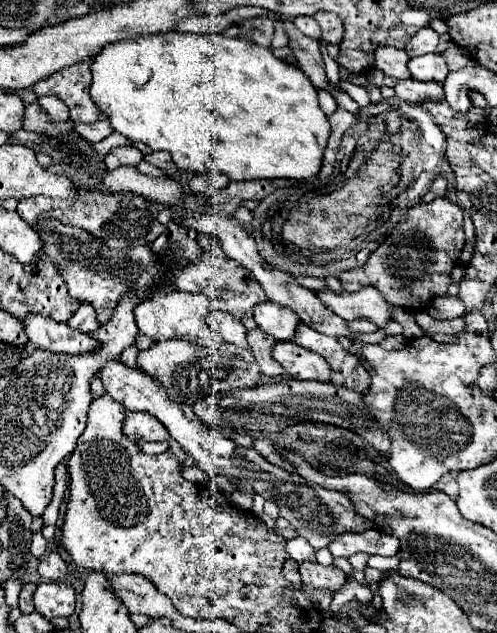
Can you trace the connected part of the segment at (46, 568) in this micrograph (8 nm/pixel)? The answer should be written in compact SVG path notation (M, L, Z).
M53 552L53 554L45 556L45 558L41 558L41 562L39 562L39 574L47 582L57 582L57 580L61 580L67 574L67 566L61 560L61 556Z

